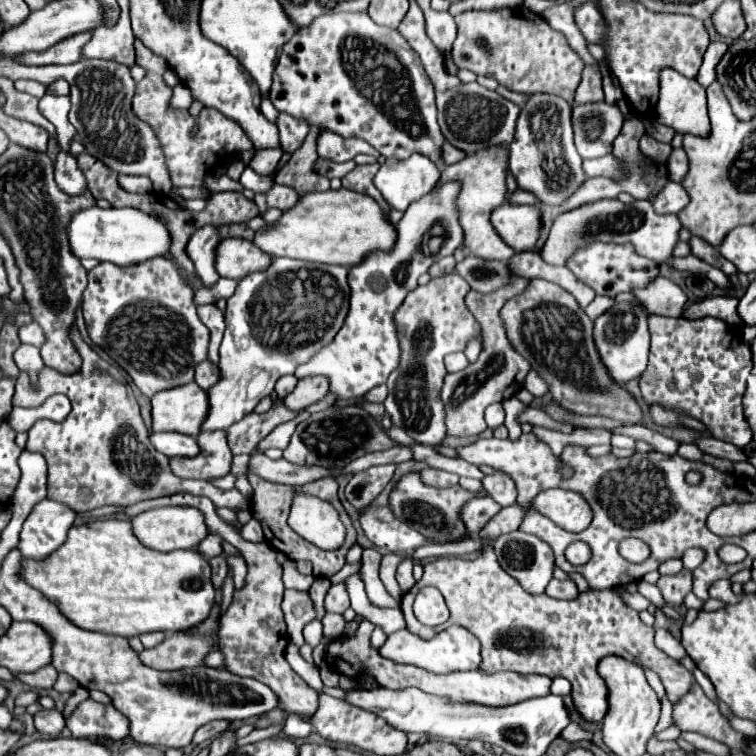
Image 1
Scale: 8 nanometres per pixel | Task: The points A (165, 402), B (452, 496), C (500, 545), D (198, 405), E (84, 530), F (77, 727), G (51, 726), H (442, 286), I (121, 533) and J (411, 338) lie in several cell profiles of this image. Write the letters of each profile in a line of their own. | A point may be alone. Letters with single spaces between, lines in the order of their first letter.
A D
B
C
E I
F
G
H J

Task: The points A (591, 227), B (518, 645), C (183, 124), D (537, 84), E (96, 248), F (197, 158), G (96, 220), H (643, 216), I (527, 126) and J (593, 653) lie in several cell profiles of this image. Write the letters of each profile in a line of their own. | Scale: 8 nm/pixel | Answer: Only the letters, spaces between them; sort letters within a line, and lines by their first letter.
A H
B J
C F
D
E G
I

